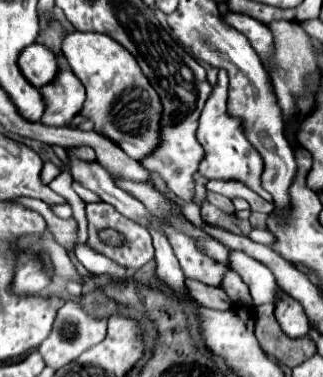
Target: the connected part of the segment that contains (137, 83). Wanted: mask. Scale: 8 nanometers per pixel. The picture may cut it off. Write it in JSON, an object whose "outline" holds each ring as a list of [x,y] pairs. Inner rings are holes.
{"outline":[[[99,32],[67,34],[63,40],[63,56],[87,90],[83,116],[91,118],[95,122],[95,130],[113,140],[131,158],[147,158],[161,140],[163,106],[159,102],[159,94],[141,72],[135,56],[113,38]]]}

